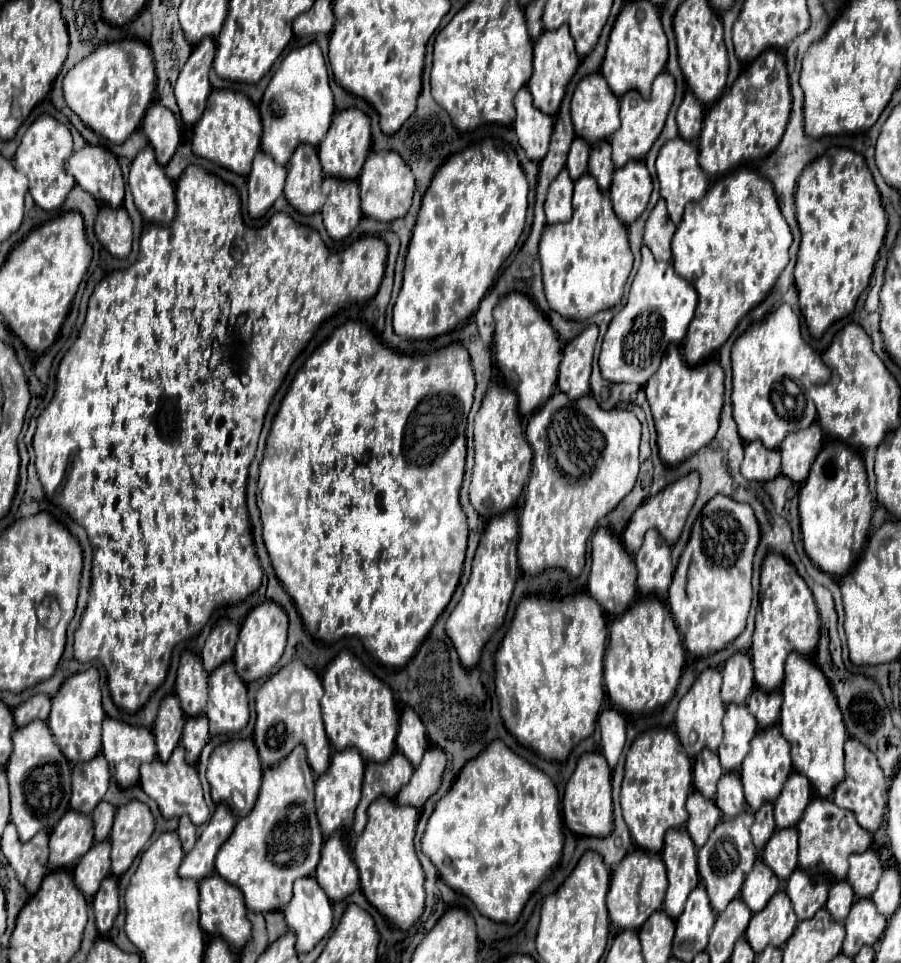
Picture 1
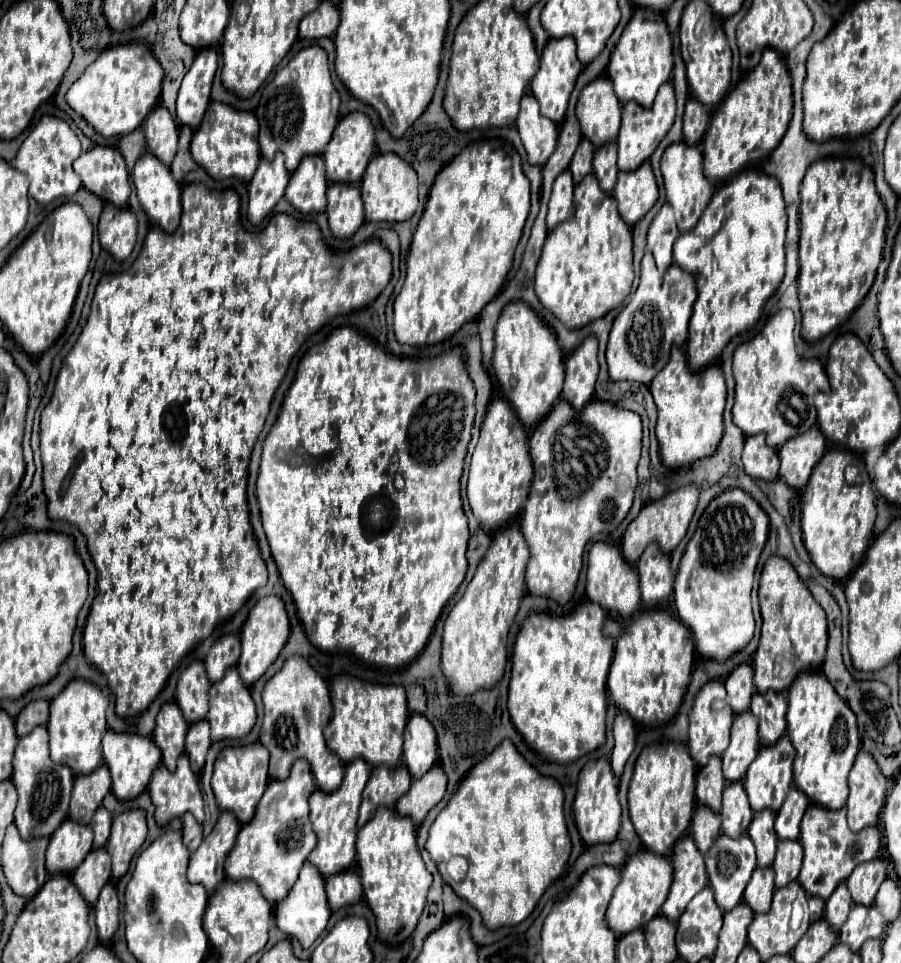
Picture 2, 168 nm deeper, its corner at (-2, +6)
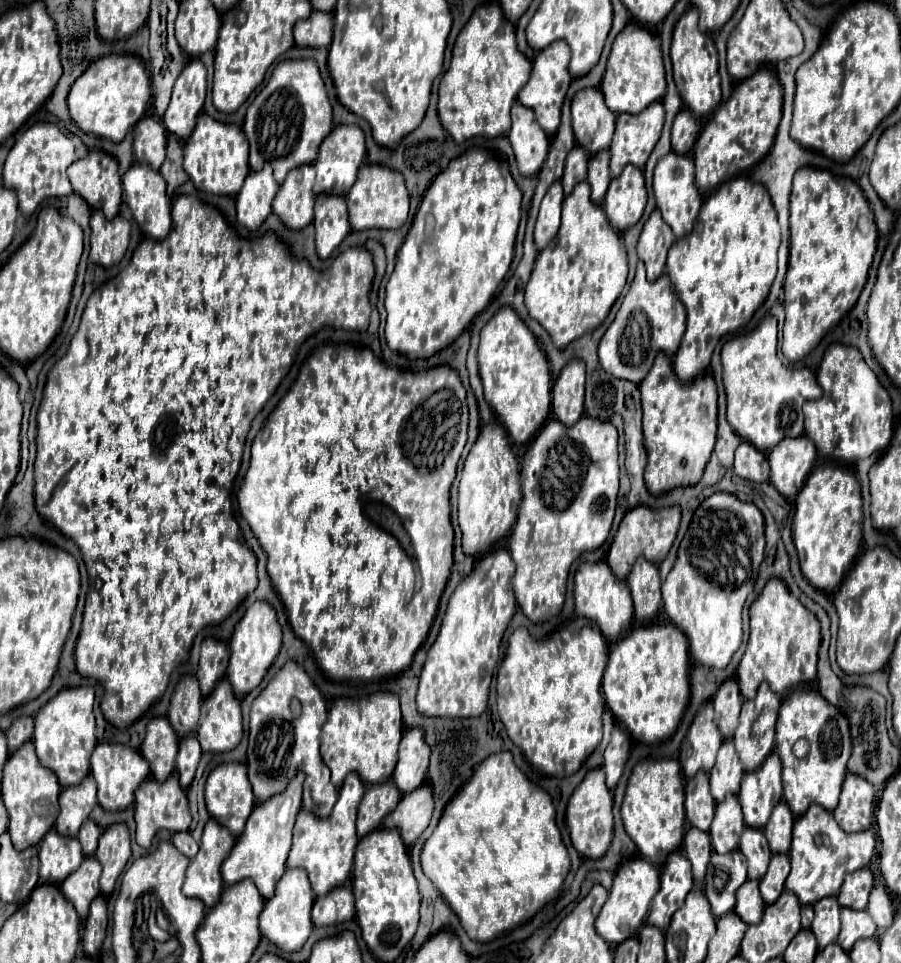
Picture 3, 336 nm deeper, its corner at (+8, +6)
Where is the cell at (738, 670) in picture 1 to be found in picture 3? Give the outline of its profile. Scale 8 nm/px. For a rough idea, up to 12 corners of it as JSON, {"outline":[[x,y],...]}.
{"outline":[[725,680],[711,702],[723,738],[737,728],[743,704],[737,680]]}

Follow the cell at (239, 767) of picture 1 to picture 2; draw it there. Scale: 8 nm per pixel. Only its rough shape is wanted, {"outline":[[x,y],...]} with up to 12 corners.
{"outline":[[259,742],[225,748],[211,780],[221,810],[241,824],[269,782]]}

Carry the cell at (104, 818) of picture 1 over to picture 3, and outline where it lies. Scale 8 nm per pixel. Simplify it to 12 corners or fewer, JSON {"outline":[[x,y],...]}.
{"outline":[[85,820],[77,836],[83,854],[93,856],[101,828]]}

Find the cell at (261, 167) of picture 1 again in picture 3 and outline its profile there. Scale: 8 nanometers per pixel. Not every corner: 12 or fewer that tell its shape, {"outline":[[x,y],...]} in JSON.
{"outline":[[269,164],[237,194],[237,222],[257,230],[279,184]]}

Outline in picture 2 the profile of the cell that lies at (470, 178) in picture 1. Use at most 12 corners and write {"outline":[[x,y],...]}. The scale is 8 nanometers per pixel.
{"outline":[[505,150],[439,174],[393,304],[399,344],[491,302],[529,214]]}

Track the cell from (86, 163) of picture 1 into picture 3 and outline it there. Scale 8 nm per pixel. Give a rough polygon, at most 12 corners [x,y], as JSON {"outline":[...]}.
{"outline":[[91,150],[67,172],[73,190],[107,218],[123,188],[113,156]]}

